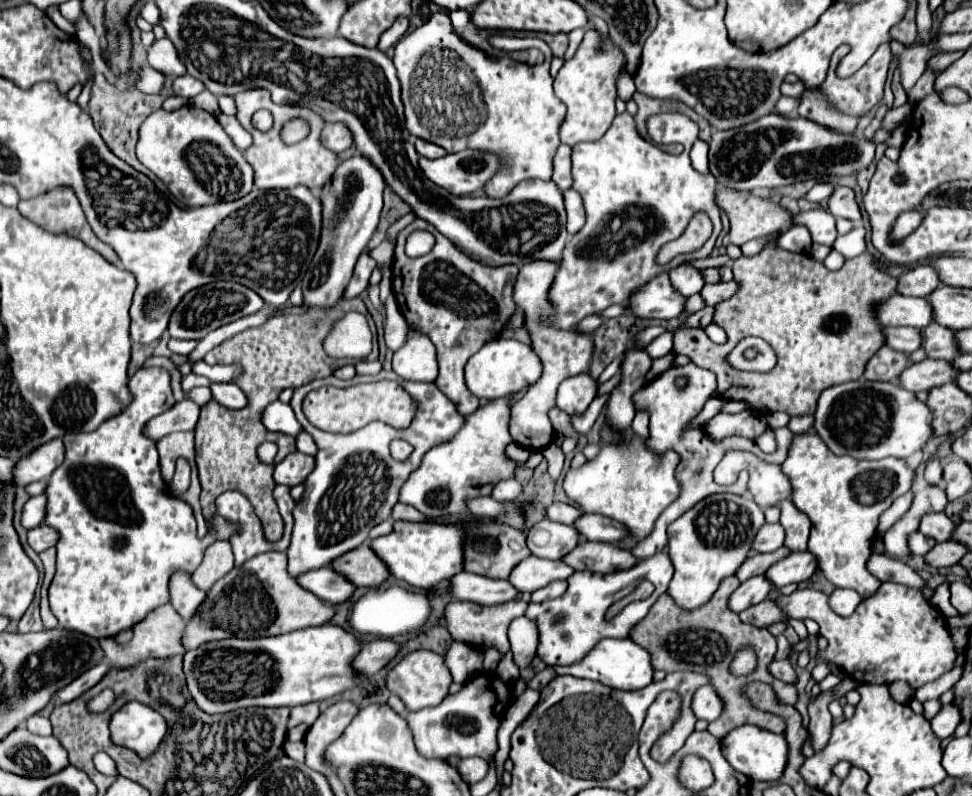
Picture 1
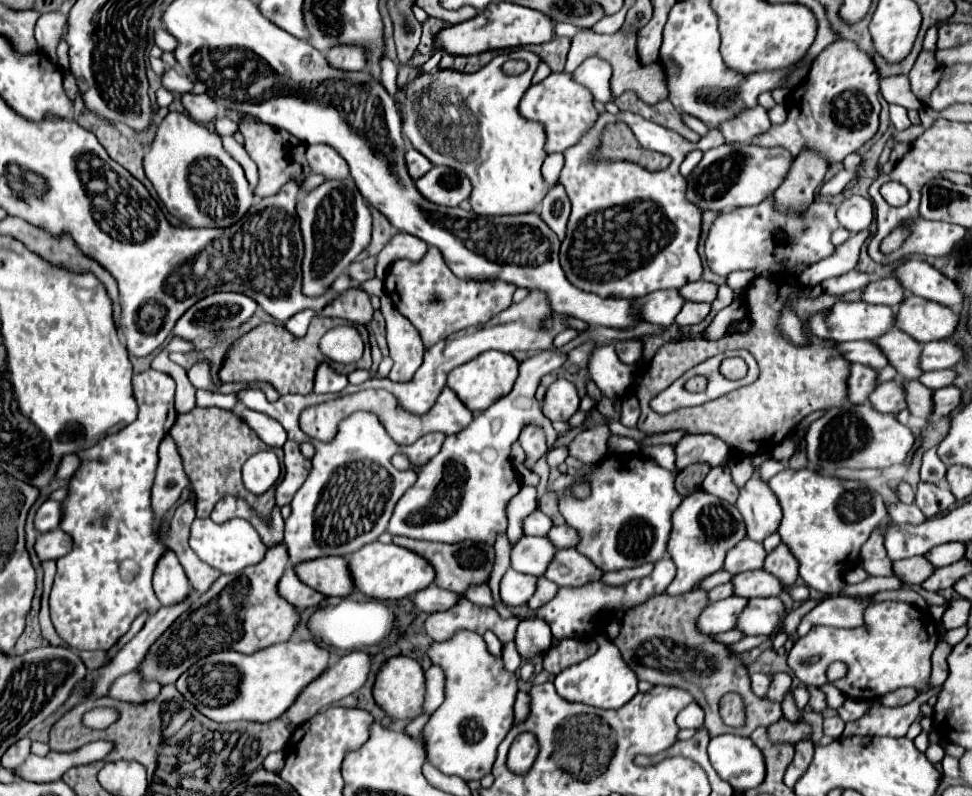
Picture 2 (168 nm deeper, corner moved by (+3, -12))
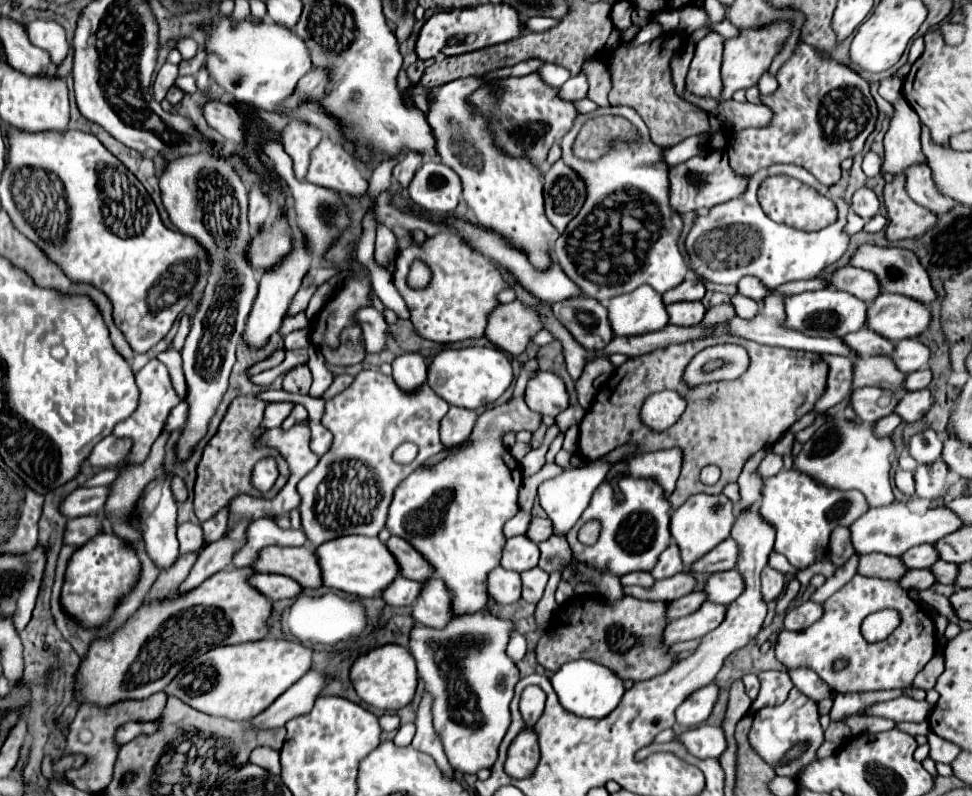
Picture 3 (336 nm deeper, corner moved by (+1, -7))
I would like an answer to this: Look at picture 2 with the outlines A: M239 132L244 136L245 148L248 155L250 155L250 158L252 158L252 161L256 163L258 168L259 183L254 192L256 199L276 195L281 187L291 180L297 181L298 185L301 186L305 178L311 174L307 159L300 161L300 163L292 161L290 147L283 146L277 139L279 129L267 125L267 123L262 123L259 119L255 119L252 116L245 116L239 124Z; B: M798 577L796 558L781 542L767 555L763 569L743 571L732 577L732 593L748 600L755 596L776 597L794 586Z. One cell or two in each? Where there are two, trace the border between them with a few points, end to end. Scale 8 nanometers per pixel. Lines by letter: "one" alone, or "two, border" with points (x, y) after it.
A: one
B: two, border (763, 567), (774, 578), (783, 589)

